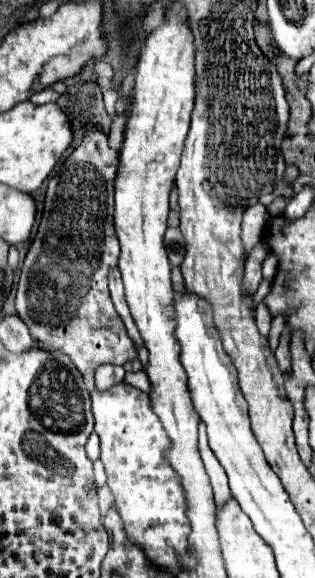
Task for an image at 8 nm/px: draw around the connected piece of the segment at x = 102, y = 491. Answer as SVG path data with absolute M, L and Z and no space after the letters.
M107 484L101 486L101 488L97 490L97 494L99 494L99 508L101 508L101 514L105 516L107 508L113 504L113 494L111 494L111 490L109 490Z

